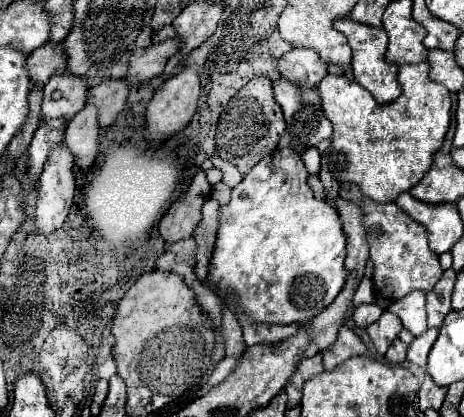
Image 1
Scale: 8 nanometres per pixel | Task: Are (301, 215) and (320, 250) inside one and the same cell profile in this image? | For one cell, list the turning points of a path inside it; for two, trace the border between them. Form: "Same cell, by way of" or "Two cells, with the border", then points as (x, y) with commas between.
Same cell, by way of (310, 228)

